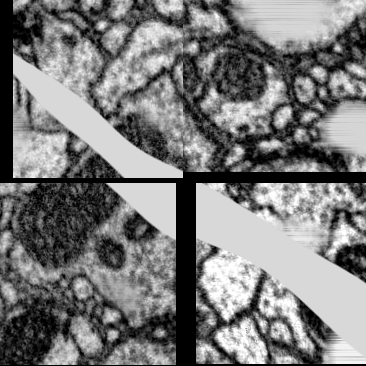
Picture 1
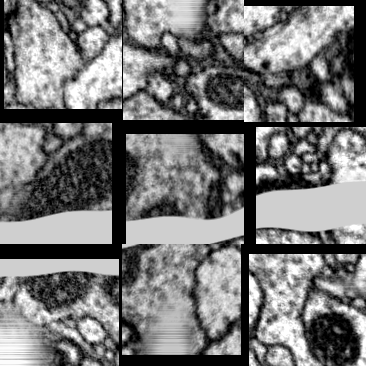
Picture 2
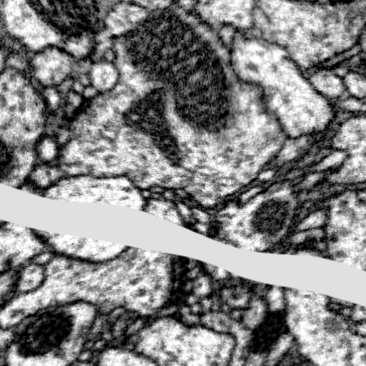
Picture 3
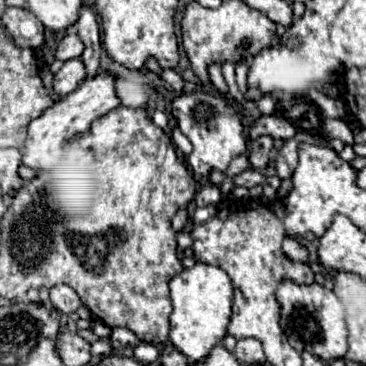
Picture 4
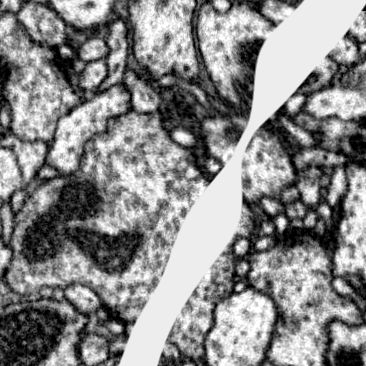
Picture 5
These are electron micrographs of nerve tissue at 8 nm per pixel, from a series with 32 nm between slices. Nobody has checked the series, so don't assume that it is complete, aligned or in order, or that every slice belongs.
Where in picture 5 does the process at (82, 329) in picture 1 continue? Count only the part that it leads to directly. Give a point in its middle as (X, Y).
(93, 351)

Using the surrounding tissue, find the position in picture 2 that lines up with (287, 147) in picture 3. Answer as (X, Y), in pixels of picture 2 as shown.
(153, 88)

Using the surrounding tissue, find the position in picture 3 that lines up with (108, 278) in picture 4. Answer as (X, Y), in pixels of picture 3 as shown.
(125, 128)

